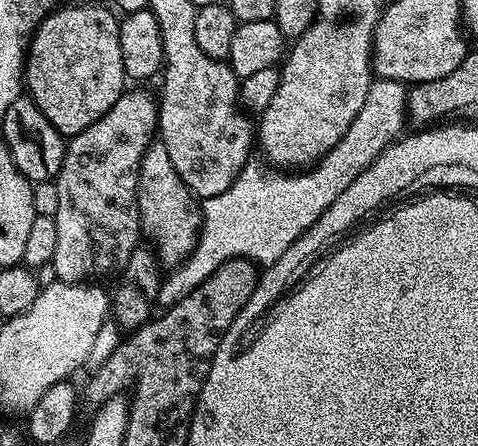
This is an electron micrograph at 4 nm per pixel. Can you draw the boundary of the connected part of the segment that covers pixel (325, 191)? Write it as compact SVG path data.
M377 78L367 88L367 100L359 108L359 116L351 120L351 128L343 132L343 140L314 165L300 172L286 172L261 160L251 160L239 172L227 192L211 196L200 203L201 232L195 248L181 265L164 275L157 293L157 306L168 308L187 296L215 268L232 258L248 258L268 268L335 204L335 200L392 142L402 137L407 126L409 90L406 83Z

